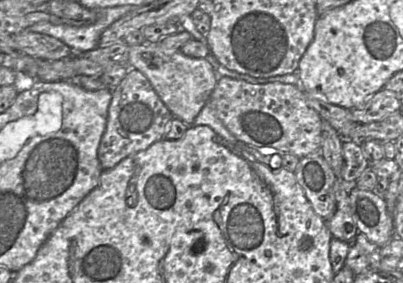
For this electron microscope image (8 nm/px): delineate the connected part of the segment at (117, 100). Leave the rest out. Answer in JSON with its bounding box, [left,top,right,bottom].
[98,67,172,169]

